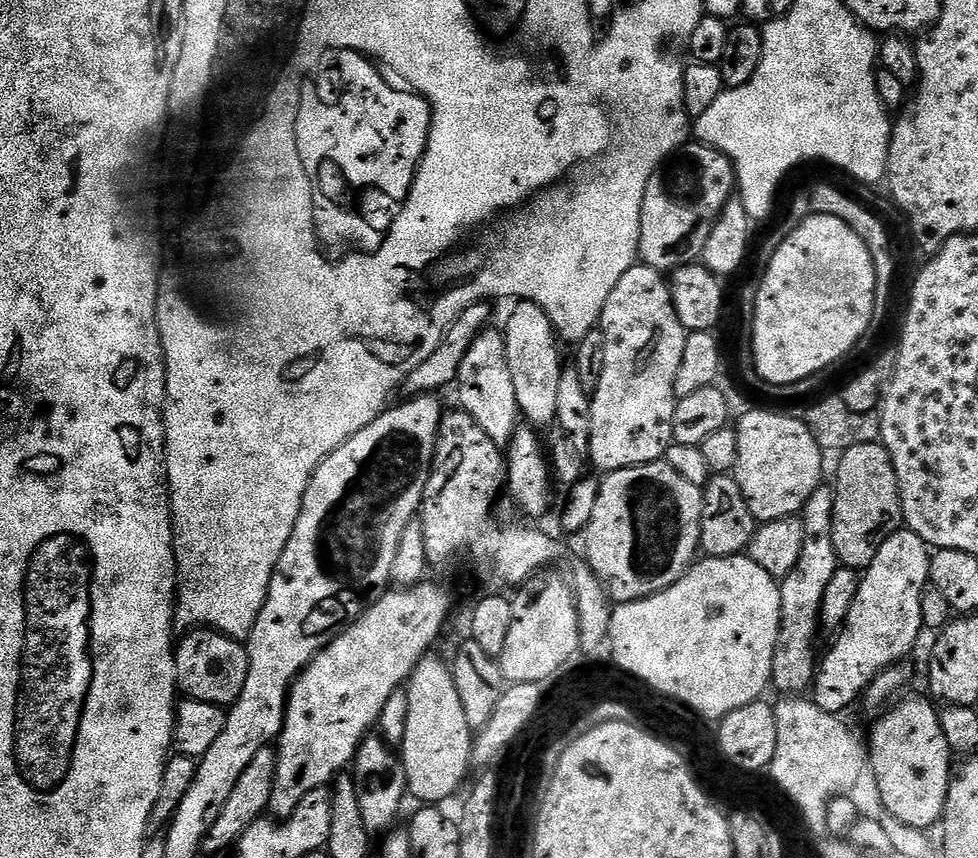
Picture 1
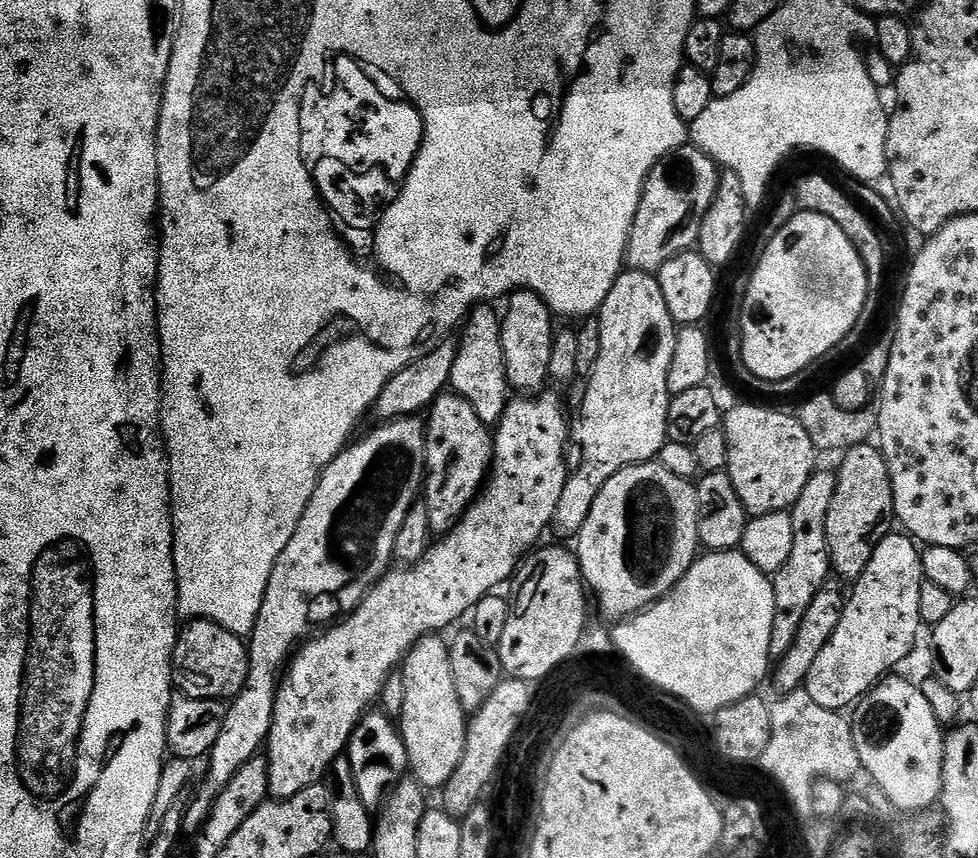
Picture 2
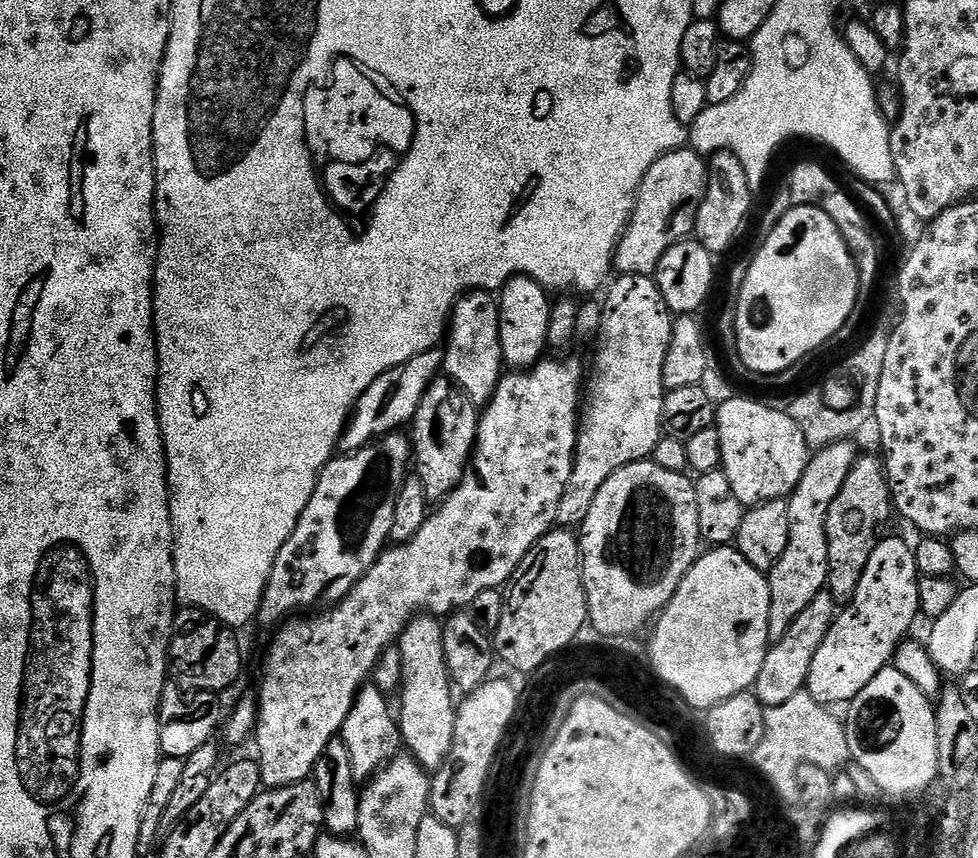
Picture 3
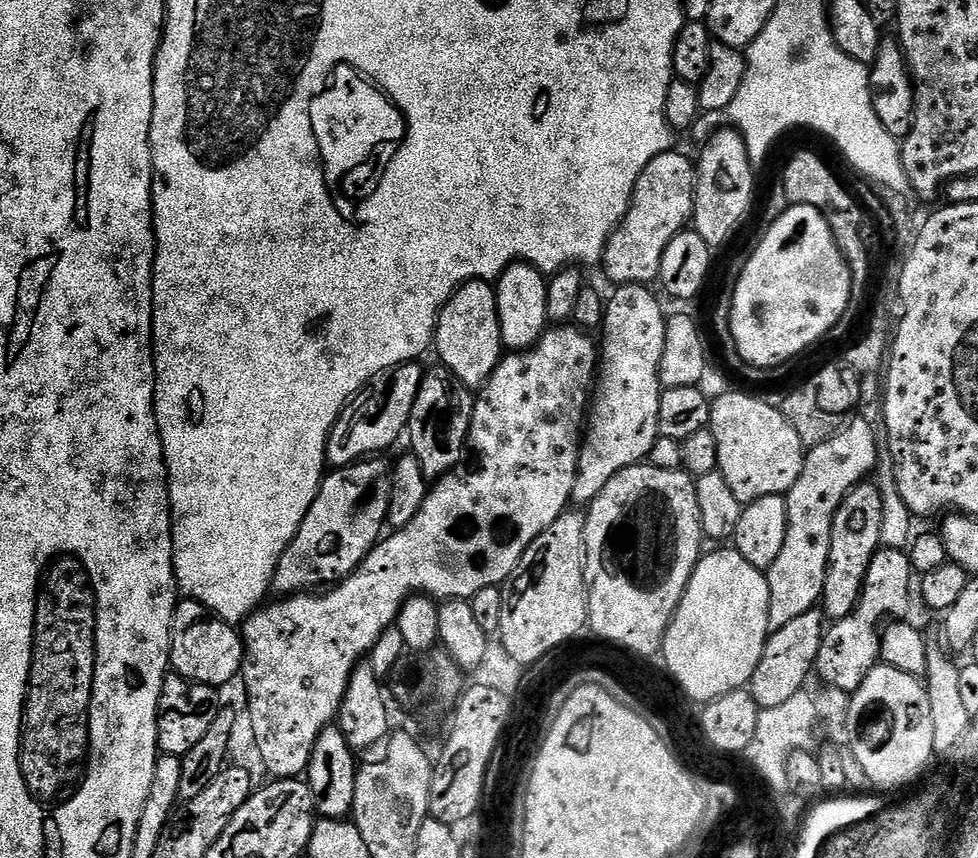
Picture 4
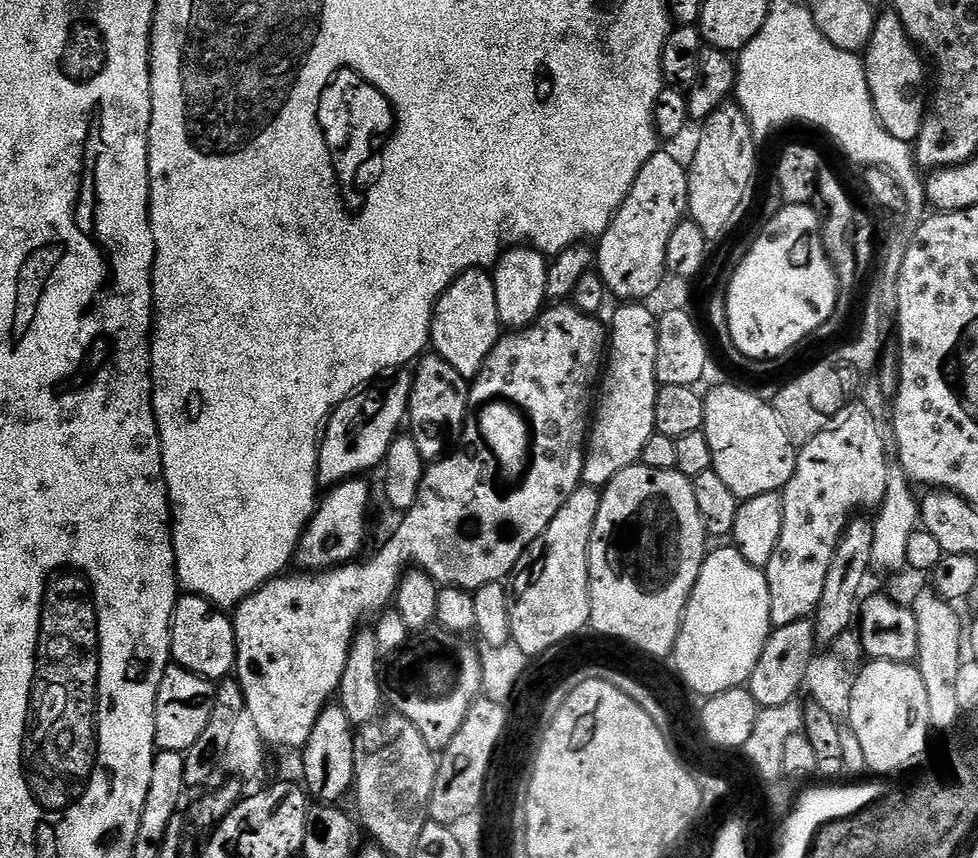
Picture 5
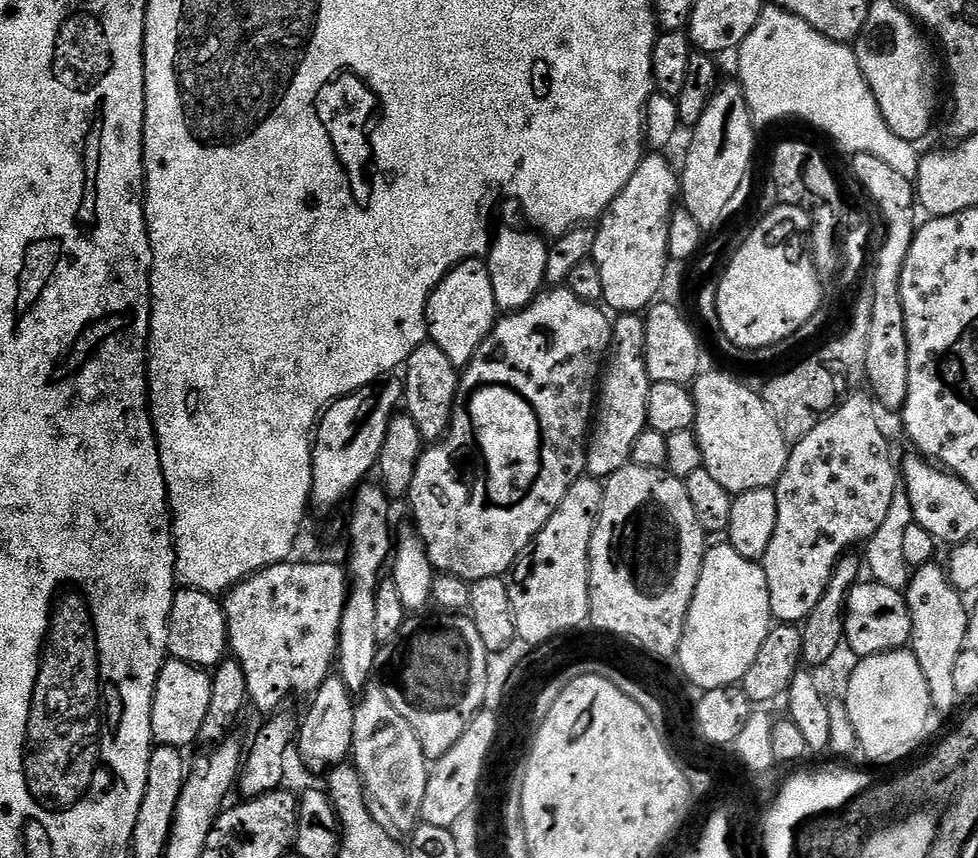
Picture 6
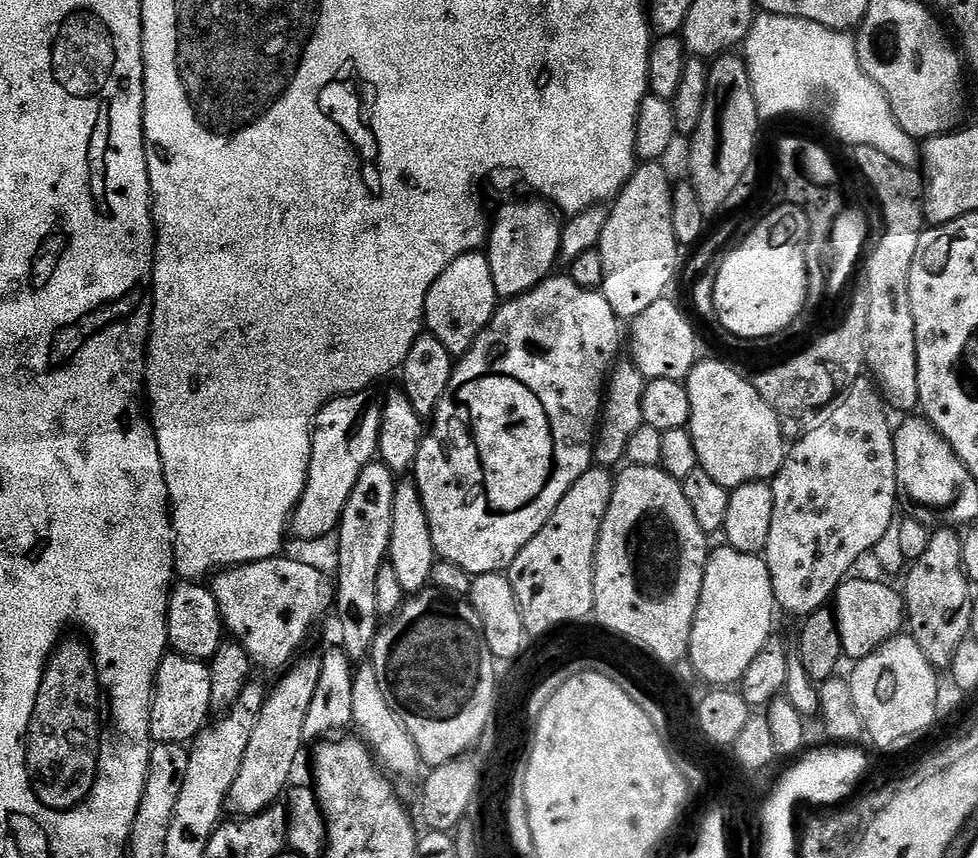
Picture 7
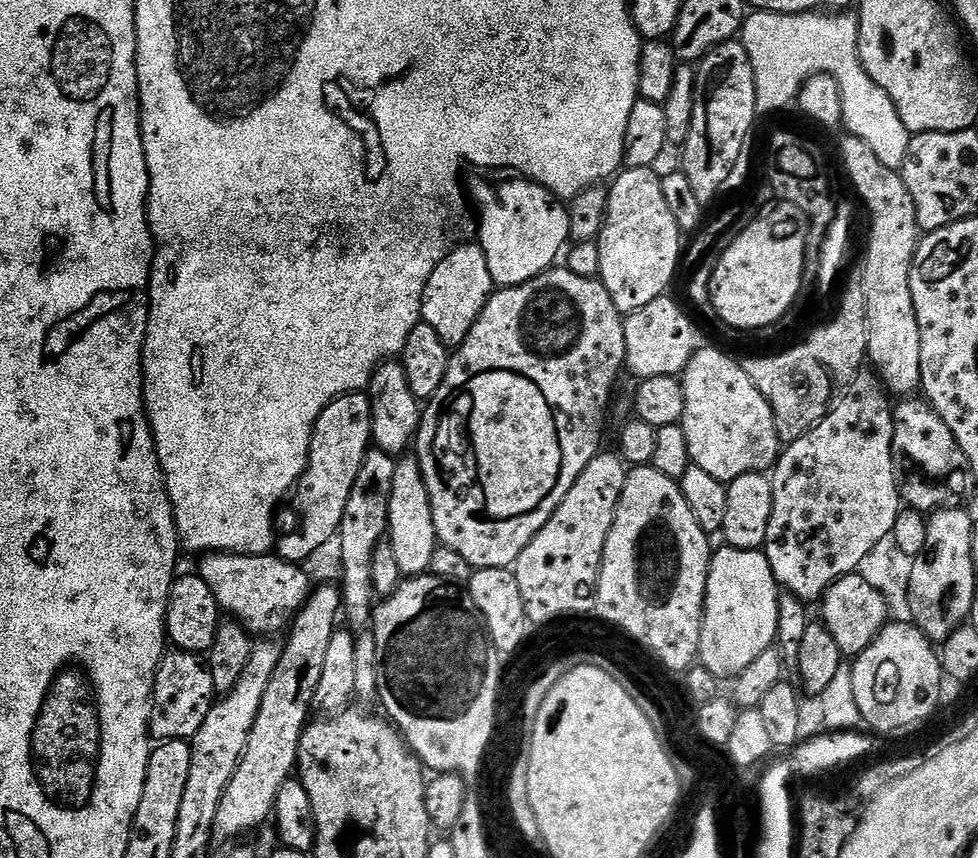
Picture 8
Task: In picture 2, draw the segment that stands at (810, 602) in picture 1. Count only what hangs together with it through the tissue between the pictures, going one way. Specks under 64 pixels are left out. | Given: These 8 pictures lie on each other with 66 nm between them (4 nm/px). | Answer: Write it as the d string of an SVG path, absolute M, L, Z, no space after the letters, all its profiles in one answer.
M832 470L813 472L802 494L798 494L798 502L794 502L790 509L794 522L794 546L790 549L790 558L786 558L786 566L782 566L782 570L771 577L774 590L774 630L770 638L770 650L773 657L784 656L786 650L790 650L794 634L798 634L798 626L802 626L802 618L814 594L818 594L820 587L830 578L832 566L827 548L827 511L834 498L836 479L837 473Z

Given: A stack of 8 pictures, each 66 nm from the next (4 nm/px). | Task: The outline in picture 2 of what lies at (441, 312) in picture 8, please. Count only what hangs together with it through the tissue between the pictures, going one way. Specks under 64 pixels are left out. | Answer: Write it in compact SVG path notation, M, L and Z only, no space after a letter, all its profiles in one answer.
M491 303L477 304L463 321L450 381L451 391L470 402L470 406L474 406L474 414L478 414L478 418L489 426L500 423L504 407L510 399L506 362L503 360L502 316L499 311L496 313L492 308L495 307Z

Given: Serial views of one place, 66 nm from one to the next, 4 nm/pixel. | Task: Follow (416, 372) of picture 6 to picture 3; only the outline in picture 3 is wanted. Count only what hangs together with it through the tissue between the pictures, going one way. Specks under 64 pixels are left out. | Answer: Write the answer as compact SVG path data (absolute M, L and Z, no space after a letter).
M438 378L428 387L422 402L418 406L416 416L410 425L410 439L414 457L414 472L419 476L422 486L426 486L429 501L444 500L453 490L464 481L470 471L476 451L476 432L480 429L480 416L477 405L464 391L456 387L447 378Z

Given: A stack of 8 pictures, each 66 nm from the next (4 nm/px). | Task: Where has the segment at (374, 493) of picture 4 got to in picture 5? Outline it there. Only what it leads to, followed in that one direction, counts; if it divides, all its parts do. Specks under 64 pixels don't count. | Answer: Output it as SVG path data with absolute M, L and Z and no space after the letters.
M353 478L329 487L317 503L312 520L304 529L304 536L296 547L294 564L305 572L323 572L355 561L368 532L368 507L372 504L372 488L367 479Z

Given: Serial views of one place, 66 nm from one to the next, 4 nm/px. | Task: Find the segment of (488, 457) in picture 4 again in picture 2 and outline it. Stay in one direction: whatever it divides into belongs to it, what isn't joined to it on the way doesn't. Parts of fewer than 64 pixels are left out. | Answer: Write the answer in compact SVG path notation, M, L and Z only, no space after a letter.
M549 390L541 391L539 394L533 395L531 398L520 398L524 400L509 399L508 404L504 407L504 413L500 419L500 423L495 425L494 439L492 442L492 467L490 475L487 477L486 483L483 485L482 491L477 495L476 499L468 505L468 509L464 515L439 537L437 542L429 543L428 548L424 551L416 564L400 566L395 570L389 570L384 576L376 581L368 590L367 596L354 609L353 612L347 613L343 617L344 620L333 623L327 629L325 636L317 635L315 638L309 639L307 642L299 645L298 651L293 655L290 663L286 668L286 675L281 679L276 689L276 701L274 702L272 725L270 726L270 734L266 741L266 755L268 758L268 794L271 799L285 800L286 798L294 798L294 794L298 794L302 790L306 790L306 786L314 786L321 783L327 777L328 768L334 762L334 758L345 755L348 747L348 739L354 730L354 726L358 726L358 722L364 717L365 712L369 711L379 701L380 691L386 682L389 674L397 671L401 667L402 661L423 636L439 633L440 628L448 628L455 622L459 616L467 617L471 613L472 608L480 601L483 596L495 593L496 588L503 580L508 580L519 569L523 559L529 552L537 547L539 538L543 532L549 531L552 519L554 518L554 510L558 510L558 498L562 498L562 490L566 486L570 475L569 465L564 465L564 451L568 448L568 416L564 413L564 404Z

